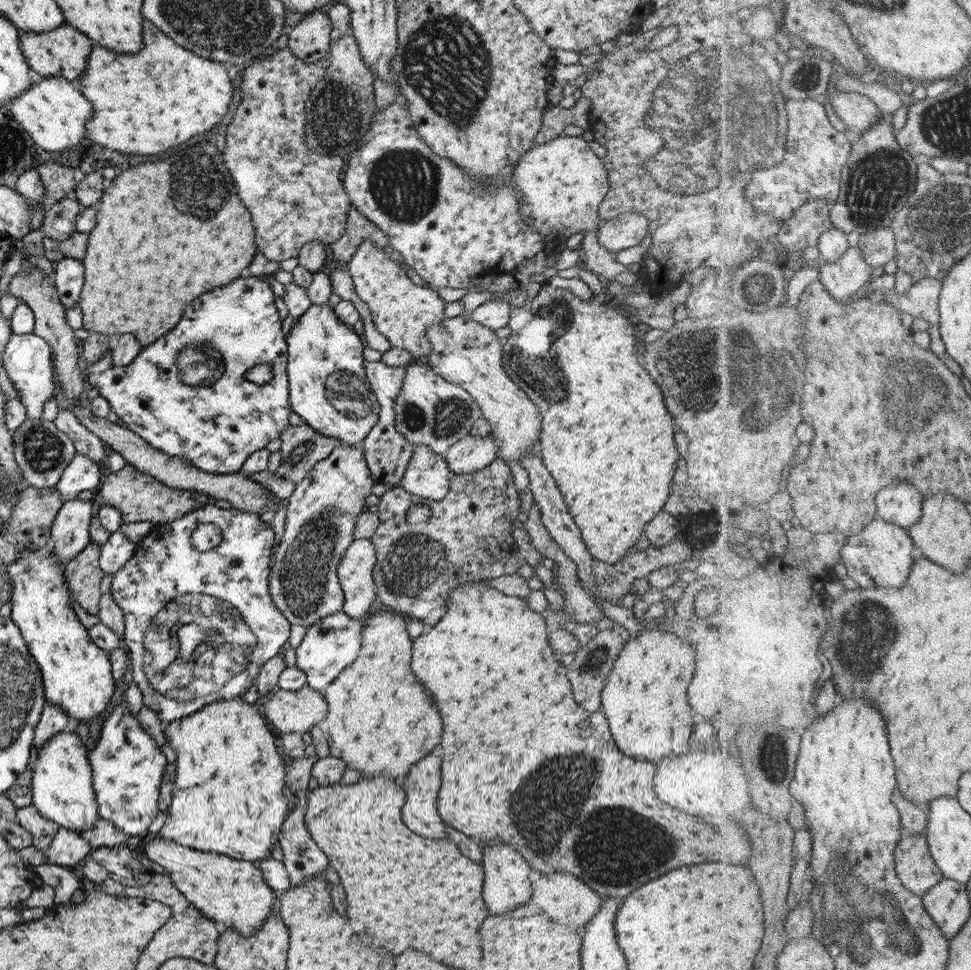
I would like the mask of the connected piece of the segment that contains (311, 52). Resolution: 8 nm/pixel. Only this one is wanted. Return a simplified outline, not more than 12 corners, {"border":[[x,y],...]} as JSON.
{"border":[[313,10],[287,36],[286,47],[305,64],[326,58],[331,23]]}

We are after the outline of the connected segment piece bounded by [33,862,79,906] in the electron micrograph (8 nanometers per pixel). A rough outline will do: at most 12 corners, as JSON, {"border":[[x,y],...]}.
{"border":[[47,862],[33,870],[53,890],[54,906],[79,889],[71,870]]}

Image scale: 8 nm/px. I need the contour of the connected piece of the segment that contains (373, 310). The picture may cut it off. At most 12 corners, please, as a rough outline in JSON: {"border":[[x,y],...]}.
{"border":[[371,241],[344,266],[368,319],[422,363],[437,292],[411,283]]}

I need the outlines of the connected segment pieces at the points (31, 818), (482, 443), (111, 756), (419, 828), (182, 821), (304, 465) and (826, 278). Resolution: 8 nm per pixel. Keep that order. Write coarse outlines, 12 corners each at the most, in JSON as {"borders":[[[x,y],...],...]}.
{"borders":[[[31,804],[16,809],[16,823],[33,838],[47,848],[60,827]],[[466,435],[443,457],[451,474],[469,474],[492,463],[493,436]],[[124,699],[87,753],[96,815],[136,840],[166,757]],[[427,754],[405,774],[401,820],[411,832],[443,836],[437,816],[441,760]],[[242,696],[164,731],[154,836],[254,864],[287,812],[274,732]],[[303,422],[278,438],[274,474],[295,484],[339,444]],[[863,249],[822,261],[819,279],[837,300],[860,295],[873,266]]]}

